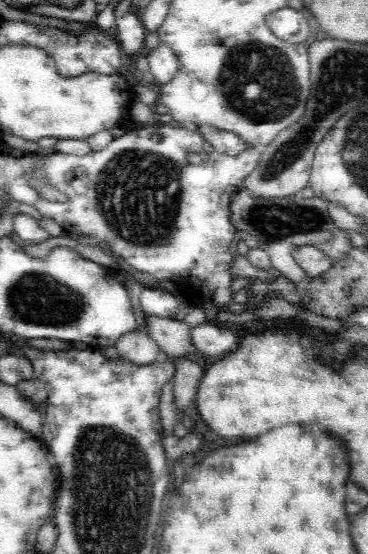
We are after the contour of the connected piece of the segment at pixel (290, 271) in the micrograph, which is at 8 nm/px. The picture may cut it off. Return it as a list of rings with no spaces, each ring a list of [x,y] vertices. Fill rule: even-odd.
[[[245,186],[228,194],[228,217],[236,235],[247,234],[255,238],[256,248],[269,254],[273,267],[292,283],[305,277],[296,264],[291,251],[297,247],[325,245],[339,233],[337,224],[331,218],[328,204],[317,196],[305,198],[302,192],[282,198],[263,198],[251,194]]]

